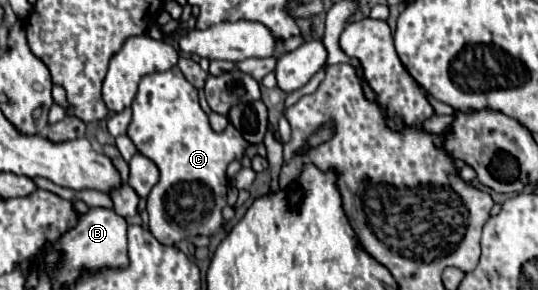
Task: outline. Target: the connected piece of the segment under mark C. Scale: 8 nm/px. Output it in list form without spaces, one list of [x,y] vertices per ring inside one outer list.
[[[171,67],[169,71],[151,73],[143,77],[131,109],[133,109],[133,121],[127,129],[127,135],[133,139],[139,153],[149,157],[161,171],[159,183],[151,189],[147,197],[151,233],[163,245],[175,245],[181,239],[189,239],[197,235],[205,235],[205,237],[215,235],[223,225],[221,211],[227,205],[227,185],[229,185],[227,165],[235,159],[245,157],[249,141],[239,133],[239,129],[233,127],[233,123],[229,123],[227,129],[221,133],[215,133],[211,129],[209,119],[199,105],[197,89],[183,77],[179,67]]]

